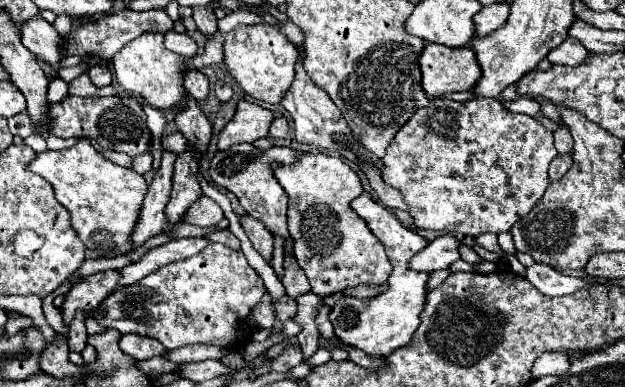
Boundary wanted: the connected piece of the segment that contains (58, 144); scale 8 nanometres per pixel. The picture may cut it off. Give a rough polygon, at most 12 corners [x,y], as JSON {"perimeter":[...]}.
{"perimeter":[[51,132],[42,134],[49,150],[72,147],[79,138],[62,139]]}

